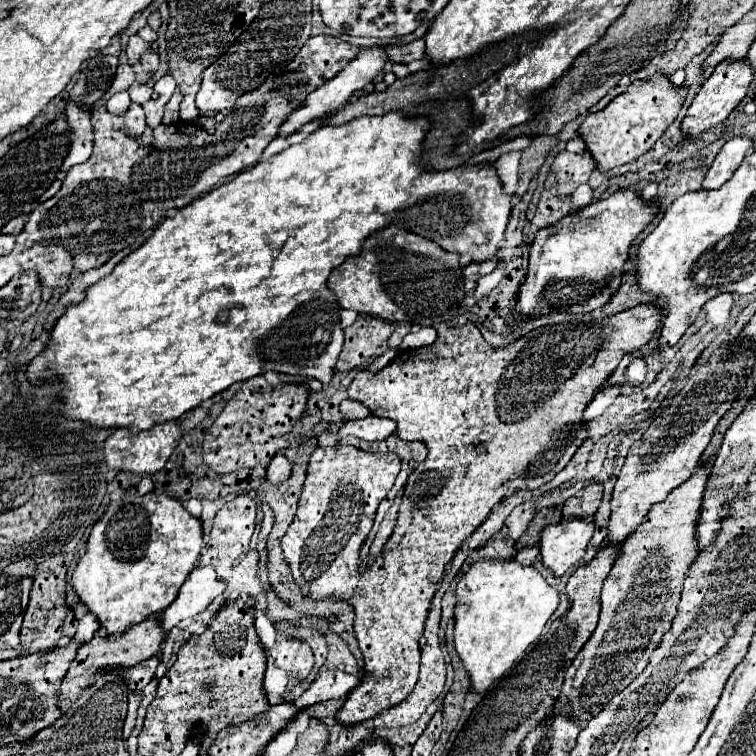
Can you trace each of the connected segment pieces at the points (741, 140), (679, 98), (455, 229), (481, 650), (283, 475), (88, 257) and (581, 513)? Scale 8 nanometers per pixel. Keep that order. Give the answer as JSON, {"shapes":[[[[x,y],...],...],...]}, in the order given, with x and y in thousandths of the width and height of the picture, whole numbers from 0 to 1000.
{"shapes":[[[[978,180],[978,183],[959,188],[959,193],[946,206],[946,212],[943,212],[943,217],[940,217],[940,222],[930,238],[930,251],[954,249],[970,233],[970,228],[978,222],[985,201],[993,193],[996,193],[996,188],[985,180]]],[[[866,98],[853,106],[840,106],[829,122],[813,127],[798,146],[779,151],[766,167],[766,183],[776,190],[792,228],[806,228],[821,217],[837,214],[864,196],[869,183],[896,156],[901,138],[909,127],[906,114],[890,114],[882,101]]],[[[515,148],[509,153],[478,153],[467,161],[459,161],[454,167],[425,167],[414,177],[409,177],[401,188],[382,193],[380,198],[353,209],[343,212],[335,222],[316,228],[306,241],[292,243],[290,249],[282,249],[271,259],[255,265],[239,280],[234,280],[226,288],[218,288],[213,299],[205,302],[202,312],[197,312],[179,333],[165,339],[144,365],[134,368],[123,378],[112,384],[112,394],[102,402],[91,402],[86,407],[86,415],[75,421],[73,431],[65,439],[65,450],[60,455],[60,463],[49,468],[36,489],[33,497],[44,511],[60,508],[57,495],[70,492],[75,500],[75,511],[81,516],[78,532],[81,532],[81,548],[91,556],[107,556],[126,566],[168,566],[173,574],[181,574],[187,569],[200,566],[202,561],[213,561],[221,556],[234,556],[253,540],[261,540],[269,529],[284,524],[287,519],[300,516],[306,508],[329,503],[335,497],[351,495],[353,489],[377,492],[388,497],[411,497],[425,503],[427,508],[435,508],[440,500],[440,484],[454,458],[454,437],[448,429],[448,399],[433,381],[433,365],[435,360],[448,352],[462,336],[475,336],[480,317],[493,310],[496,304],[525,296],[533,304],[541,304],[546,310],[565,312],[567,317],[578,320],[589,331],[604,333],[604,336],[620,336],[626,347],[639,347],[657,339],[657,331],[665,317],[665,307],[676,283],[676,265],[671,257],[663,254],[663,241],[652,225],[649,217],[631,217],[631,220],[610,220],[589,228],[565,228],[557,220],[552,220],[552,212],[557,206],[557,185],[567,169],[567,161],[560,156],[536,156],[533,151]]],[[[639,741],[628,743],[612,765],[604,770],[604,799],[602,799],[602,860],[623,897],[623,913],[642,917],[660,897],[676,886],[685,872],[716,841],[724,820],[739,799],[739,786],[729,778],[721,765],[705,749],[689,749],[679,741]]],[[[366,601],[366,603],[358,608],[351,632],[353,632],[358,640],[369,640],[369,638],[380,635],[382,627],[385,627],[385,611],[382,611],[374,601]]],[[[104,336],[102,341],[97,341],[97,352],[104,360],[115,360],[120,354],[139,349],[142,344],[144,344],[144,336]]],[[[779,640],[776,646],[766,648],[758,659],[753,659],[745,667],[745,688],[750,685],[782,685],[792,667],[795,667],[795,656],[798,656],[798,643],[795,640]]]]}

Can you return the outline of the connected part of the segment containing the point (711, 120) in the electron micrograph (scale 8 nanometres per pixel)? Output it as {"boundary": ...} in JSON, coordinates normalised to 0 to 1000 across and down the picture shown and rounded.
{"boundary":[[[985,79],[954,82],[943,93],[943,98],[935,103],[935,108],[927,114],[927,119],[919,127],[919,132],[914,135],[914,140],[909,146],[909,153],[901,161],[901,175],[909,183],[922,183],[925,177],[930,177],[930,175],[946,169],[948,164],[954,164],[967,151],[967,146],[983,132],[993,103],[996,103],[996,93],[991,90],[991,85]]]}

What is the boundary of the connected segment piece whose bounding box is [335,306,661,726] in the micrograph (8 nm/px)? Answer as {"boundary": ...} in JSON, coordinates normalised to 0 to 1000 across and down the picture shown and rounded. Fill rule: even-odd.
{"boundary":[[[840,405],[840,407],[827,410],[821,415],[813,415],[813,418],[806,418],[806,421],[792,421],[792,423],[782,423],[782,426],[753,426],[753,429],[716,431],[716,434],[694,442],[684,452],[679,452],[679,455],[673,455],[668,460],[660,460],[660,463],[652,463],[644,455],[644,450],[636,444],[634,434],[626,426],[618,426],[610,434],[599,434],[599,431],[591,431],[586,426],[586,429],[575,431],[581,444],[570,458],[560,458],[560,460],[552,460],[552,463],[530,463],[522,471],[522,476],[515,484],[509,484],[507,489],[501,489],[501,492],[488,492],[488,489],[472,492],[472,497],[467,500],[467,505],[464,505],[464,511],[459,516],[462,526],[483,534],[491,542],[491,548],[496,548],[496,550],[522,556],[525,563],[528,563],[528,579],[530,582],[554,582],[554,585],[560,585],[565,590],[567,601],[552,616],[552,622],[544,624],[544,630],[538,635],[538,643],[536,643],[536,651],[533,651],[533,664],[530,664],[530,672],[528,672],[528,685],[525,685],[525,693],[520,698],[520,706],[517,706],[515,717],[509,720],[507,735],[501,741],[496,741],[493,751],[483,754],[483,759],[478,759],[478,765],[472,765],[467,770],[467,783],[464,783],[464,802],[470,804],[467,836],[470,836],[470,844],[475,849],[475,860],[480,866],[480,897],[478,897],[478,905],[472,905],[459,918],[459,926],[454,929],[451,939],[443,944],[448,958],[470,960],[475,955],[483,955],[483,952],[488,952],[488,950],[493,950],[493,947],[525,934],[530,926],[536,926],[541,921],[541,915],[549,910],[549,902],[552,902],[552,894],[554,894],[554,841],[560,839],[560,825],[562,825],[562,817],[565,817],[567,796],[570,796],[570,791],[573,791],[573,786],[578,780],[578,770],[583,767],[591,743],[607,728],[612,714],[620,712],[628,704],[628,698],[642,690],[647,675],[655,667],[660,667],[671,653],[679,653],[679,651],[684,651],[689,646],[692,648],[713,646],[713,643],[724,640],[737,624],[745,622],[745,616],[755,608],[755,603],[763,598],[766,587],[774,579],[774,566],[771,566],[771,558],[769,558],[771,542],[784,529],[784,524],[795,513],[795,508],[816,487],[819,476],[829,466],[853,458],[864,447],[866,437],[872,434],[872,421],[874,421],[874,413],[869,407],[864,407],[864,405]],[[710,611],[713,611],[713,630],[705,630],[705,622],[708,622]]]}

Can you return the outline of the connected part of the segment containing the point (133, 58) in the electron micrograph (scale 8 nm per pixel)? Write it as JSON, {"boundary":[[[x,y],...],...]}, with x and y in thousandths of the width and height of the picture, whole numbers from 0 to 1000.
{"boundary":[[[173,48],[173,50],[171,50],[171,58],[168,58],[168,82],[171,82],[171,85],[181,85],[184,77],[187,77],[187,71],[194,69],[197,63],[200,63],[197,56],[187,53],[184,48]]]}

